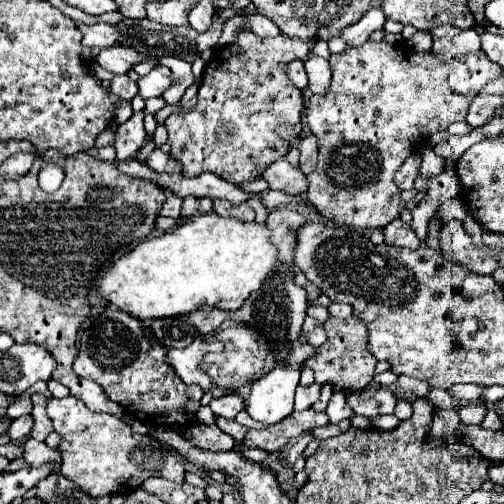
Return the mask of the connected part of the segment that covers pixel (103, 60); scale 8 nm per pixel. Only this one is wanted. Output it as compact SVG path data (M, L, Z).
M109 47L109 49L103 49L95 61L103 69L109 69L113 73L127 73L133 69L133 65L149 61L149 59L151 57L135 51L133 47Z

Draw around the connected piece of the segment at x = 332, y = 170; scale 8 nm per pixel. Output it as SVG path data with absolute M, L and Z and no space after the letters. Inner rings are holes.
M367 41L361 47L345 49L339 55L331 55L329 65L333 79L327 95L313 95L305 109L307 125L319 139L317 169L307 175L307 199L325 219L359 229L383 229L393 219L399 219L403 201L399 197L401 191L393 181L395 171L417 151L417 143L429 141L431 135L447 129L455 121L465 121L471 101L503 71L497 63L491 63L483 51L449 59L425 53L421 59L419 53L409 53L407 49L385 41Z

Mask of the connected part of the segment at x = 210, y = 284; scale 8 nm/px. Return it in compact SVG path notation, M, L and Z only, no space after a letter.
M205 213L191 219L185 219L173 231L167 231L159 237L137 243L129 253L121 255L99 279L97 293L109 303L129 313L141 321L147 319L163 319L185 315L201 307L217 307L217 309L239 309L243 301L255 293L263 279L267 279L269 271L275 269L275 247L269 241L267 227L253 223L243 223L237 219L227 219L217 213Z

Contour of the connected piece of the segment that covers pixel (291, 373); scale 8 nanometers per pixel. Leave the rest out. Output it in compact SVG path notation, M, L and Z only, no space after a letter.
M273 367L267 375L251 383L251 393L245 401L245 411L261 423L279 423L293 413L293 397L299 385L301 371Z

